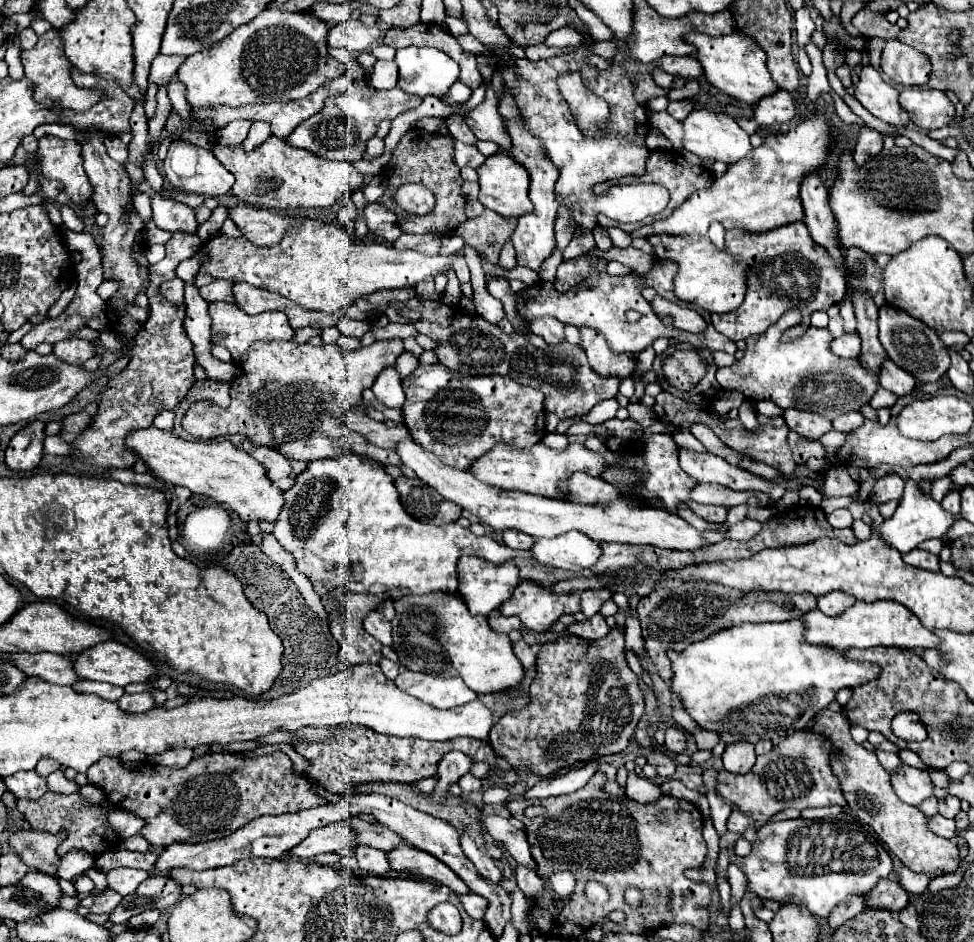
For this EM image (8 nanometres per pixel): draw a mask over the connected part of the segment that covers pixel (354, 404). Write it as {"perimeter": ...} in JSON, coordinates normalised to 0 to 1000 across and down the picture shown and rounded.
{"perimeter":[[[388,361],[363,374],[351,372],[347,365],[300,365],[300,363],[261,363],[255,369],[255,380],[248,386],[251,397],[238,406],[238,429],[228,435],[214,425],[195,431],[187,454],[207,467],[248,461],[265,473],[279,476],[296,488],[329,488],[347,486],[355,480],[366,480],[384,486],[390,493],[413,495],[405,478],[394,478],[361,459],[349,446],[359,433],[376,435],[372,414],[380,412],[386,399],[407,384],[413,376],[413,361]]]}

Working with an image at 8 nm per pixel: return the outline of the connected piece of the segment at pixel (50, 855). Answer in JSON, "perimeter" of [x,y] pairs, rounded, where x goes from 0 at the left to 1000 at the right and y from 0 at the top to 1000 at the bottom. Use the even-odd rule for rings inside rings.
{"perimeter":[[[29,879],[29,883],[10,885],[8,896],[31,924],[60,932],[57,924],[62,919],[62,911],[57,900],[66,892],[66,887],[68,887],[66,883],[53,885],[53,883]]]}

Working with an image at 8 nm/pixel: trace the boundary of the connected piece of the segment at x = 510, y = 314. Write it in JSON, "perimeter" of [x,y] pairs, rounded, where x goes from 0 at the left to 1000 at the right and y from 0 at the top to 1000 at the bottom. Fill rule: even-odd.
{"perimeter":[[[505,295],[499,306],[501,306],[501,310],[503,310],[507,316],[511,316],[511,318],[515,321],[517,331],[520,331],[520,338],[522,338],[526,344],[530,344],[534,338],[532,338],[532,333],[530,333],[530,329],[528,329],[528,310],[524,308],[522,297],[517,297],[517,295]]]}

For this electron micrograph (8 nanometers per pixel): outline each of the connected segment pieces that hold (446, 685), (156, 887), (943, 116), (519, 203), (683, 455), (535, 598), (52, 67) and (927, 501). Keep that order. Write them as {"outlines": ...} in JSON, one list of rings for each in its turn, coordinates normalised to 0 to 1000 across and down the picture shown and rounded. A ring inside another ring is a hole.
{"outlines":[[[[415,711],[415,713],[411,713],[411,718],[405,724],[417,737],[431,741],[433,745],[454,752],[454,754],[468,752],[468,749],[474,749],[474,747],[491,741],[470,718],[456,720],[456,718]]],[[[154,930],[150,932],[138,949],[125,953],[125,960],[113,970],[113,977],[127,981],[133,972],[140,972],[150,966],[172,966],[187,953],[187,938],[172,930]]],[[[930,93],[924,98],[924,113],[947,138],[967,136],[979,125],[979,110],[965,96]]],[[[511,161],[507,166],[501,166],[499,172],[491,178],[491,193],[493,193],[493,208],[491,212],[507,223],[509,227],[517,229],[517,231],[534,231],[536,227],[542,227],[548,219],[544,219],[544,210],[542,210],[542,195],[544,189],[540,185],[540,180],[536,180],[536,174],[532,174],[526,166]]],[[[704,476],[696,478],[698,482],[698,495],[702,501],[713,505],[717,512],[735,512],[741,516],[747,516],[752,520],[772,520],[772,522],[786,522],[793,533],[801,531],[805,527],[805,518],[799,514],[793,516],[791,510],[780,507],[772,501],[758,499],[743,490],[743,486],[737,486],[733,482],[717,482]]],[[[534,618],[526,635],[513,643],[515,654],[532,654],[536,662],[550,671],[561,671],[575,652],[593,650],[591,631],[565,631],[550,618]]],[[[53,30],[42,39],[38,47],[29,53],[29,55],[23,55],[21,57],[21,64],[23,64],[23,70],[25,70],[25,76],[27,76],[27,83],[35,89],[35,106],[41,110],[41,113],[47,113],[51,117],[60,117],[60,119],[86,119],[90,117],[97,108],[101,108],[101,98],[97,96],[86,96],[86,93],[80,93],[74,83],[72,83],[72,64],[66,59],[64,42],[62,42],[62,36],[60,32]]],[[[932,510],[930,516],[928,516],[928,529],[924,531],[918,548],[914,552],[908,552],[908,556],[903,558],[903,569],[914,580],[922,582],[922,586],[930,588],[930,586],[938,584],[945,575],[953,573],[953,571],[967,571],[979,558],[982,552],[984,550],[979,546],[975,546],[973,541],[969,541],[965,533],[955,529],[955,524],[947,522],[940,512]]]]}

